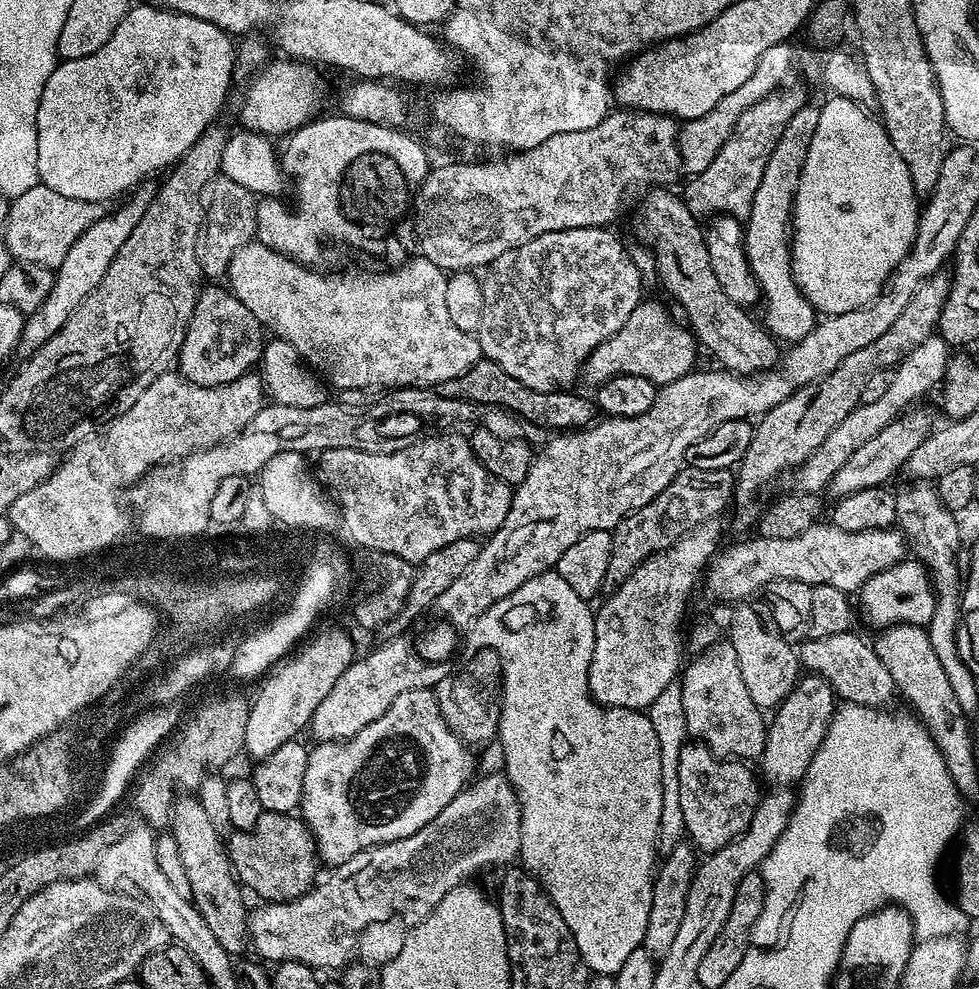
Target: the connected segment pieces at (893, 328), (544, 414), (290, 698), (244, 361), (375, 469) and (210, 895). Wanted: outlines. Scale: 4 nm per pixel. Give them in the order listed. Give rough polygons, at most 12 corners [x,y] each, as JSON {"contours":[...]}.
{"contours":[[[931,276],[886,334],[755,421],[735,473],[738,523],[760,484],[800,467],[937,331],[949,277]],[[481,358],[435,385],[442,398],[508,407],[540,428],[579,430],[597,419],[572,390],[539,392]],[[328,630],[278,662],[251,701],[245,751],[299,737],[356,658]],[[201,287],[178,371],[217,388],[251,373],[266,343],[227,287]],[[456,432],[320,452],[364,550],[419,566],[498,531],[513,485]],[[177,795],[170,831],[190,899],[237,954],[250,912],[226,840],[195,795]]]}

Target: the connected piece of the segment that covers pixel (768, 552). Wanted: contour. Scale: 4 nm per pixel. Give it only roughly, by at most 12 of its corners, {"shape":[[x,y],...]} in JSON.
{"shape":[[818,522],[732,544],[710,595],[744,602],[778,578],[856,594],[906,556],[895,527]]}

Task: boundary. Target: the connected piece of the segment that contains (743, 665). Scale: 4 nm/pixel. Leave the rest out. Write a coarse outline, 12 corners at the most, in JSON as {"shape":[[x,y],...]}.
{"shape":[[740,604],[728,642],[762,710],[800,677],[799,655]]}

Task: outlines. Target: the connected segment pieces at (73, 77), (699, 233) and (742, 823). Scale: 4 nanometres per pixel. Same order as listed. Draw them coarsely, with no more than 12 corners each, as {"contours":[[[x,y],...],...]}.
{"contours":[[[129,7],[60,60],[36,119],[40,183],[108,202],[219,117],[236,44]],[[664,186],[636,224],[719,367],[777,367],[771,332],[718,286],[701,221]],[[685,743],[684,830],[701,853],[750,826],[762,791],[742,760]]]}

